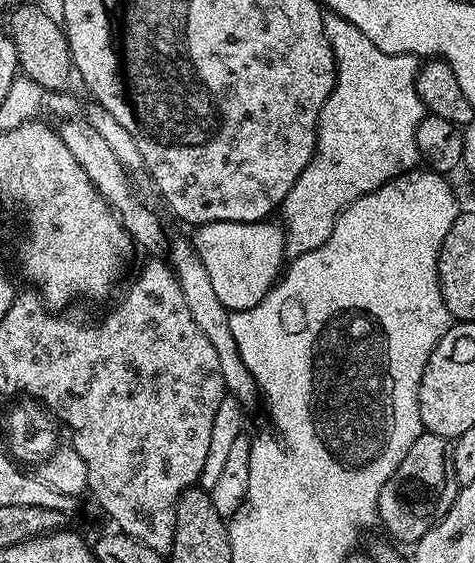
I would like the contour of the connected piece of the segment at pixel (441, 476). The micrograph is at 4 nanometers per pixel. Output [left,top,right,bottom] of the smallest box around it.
[376,432,457,544]

